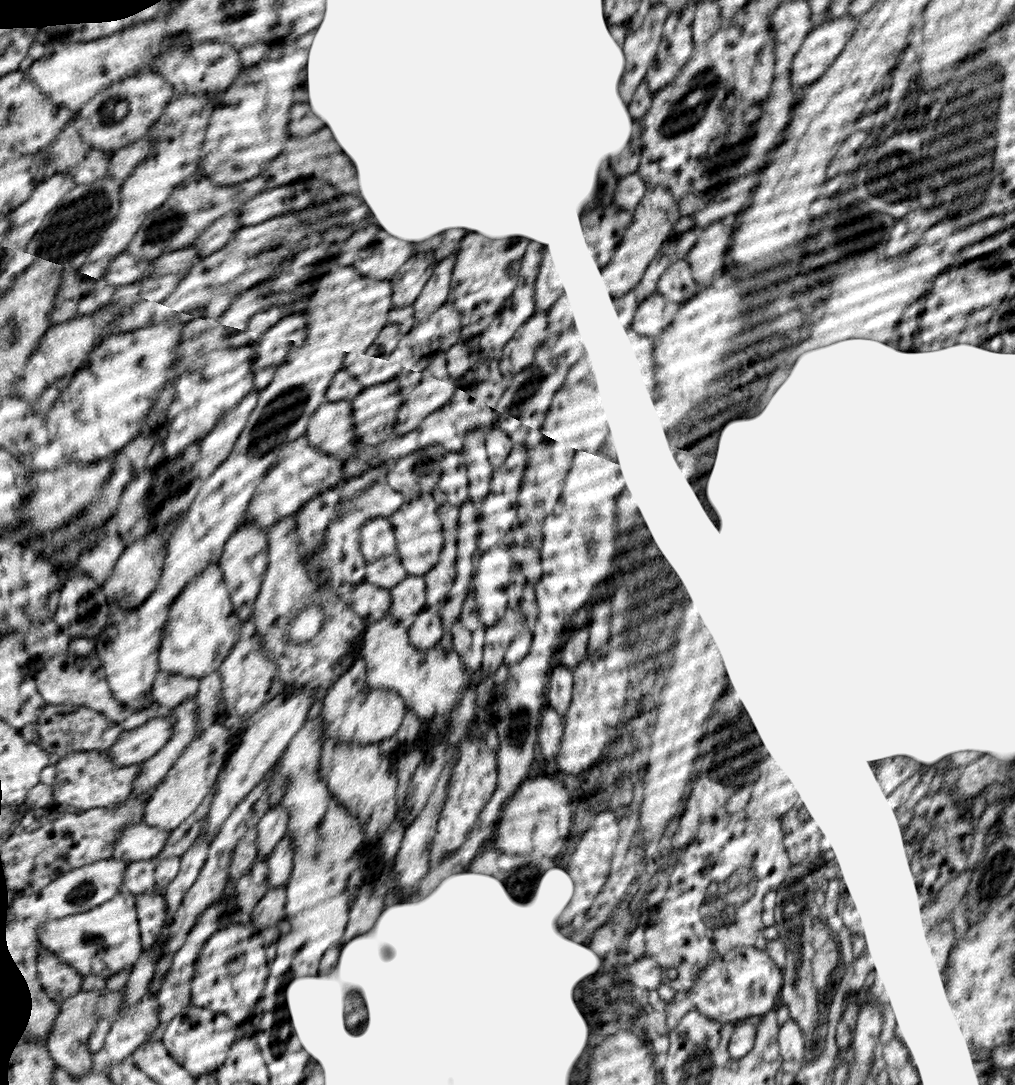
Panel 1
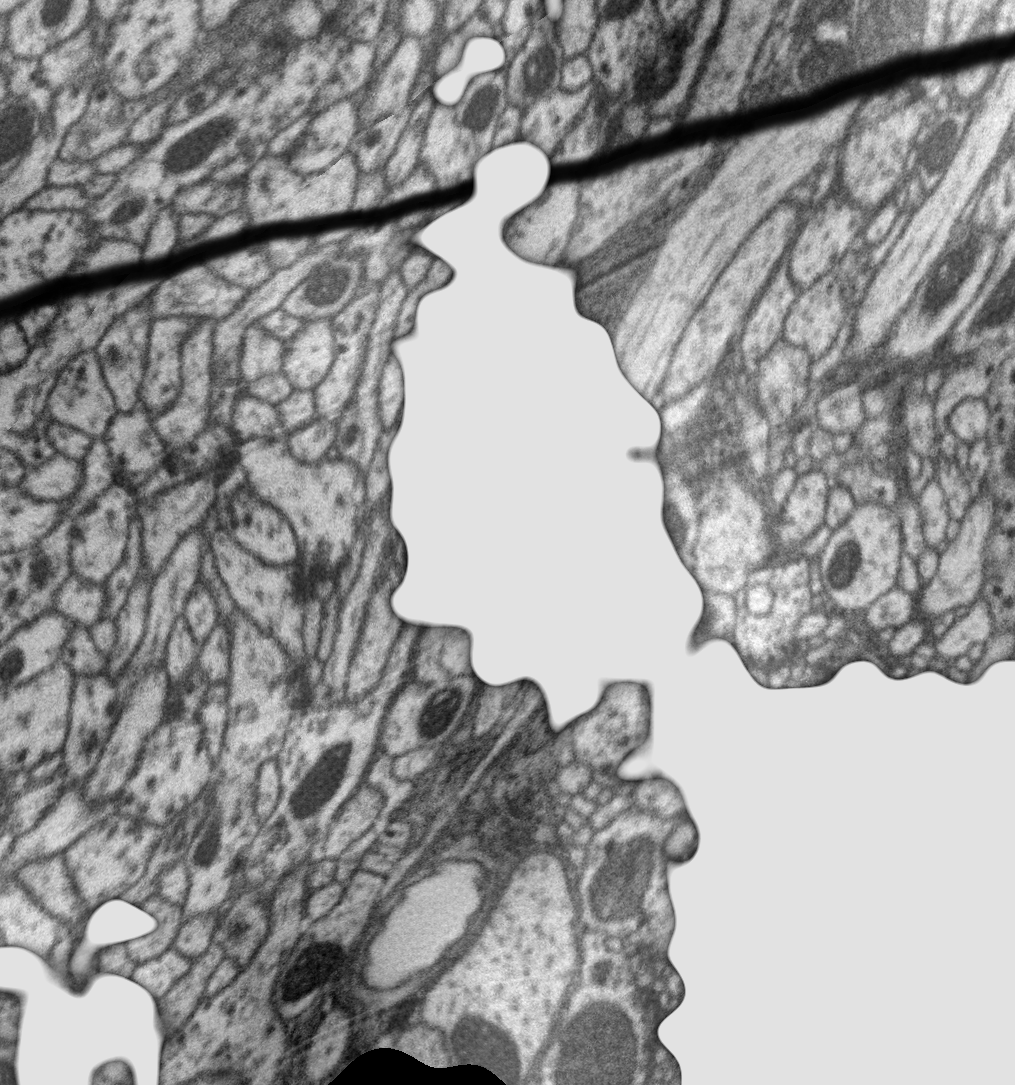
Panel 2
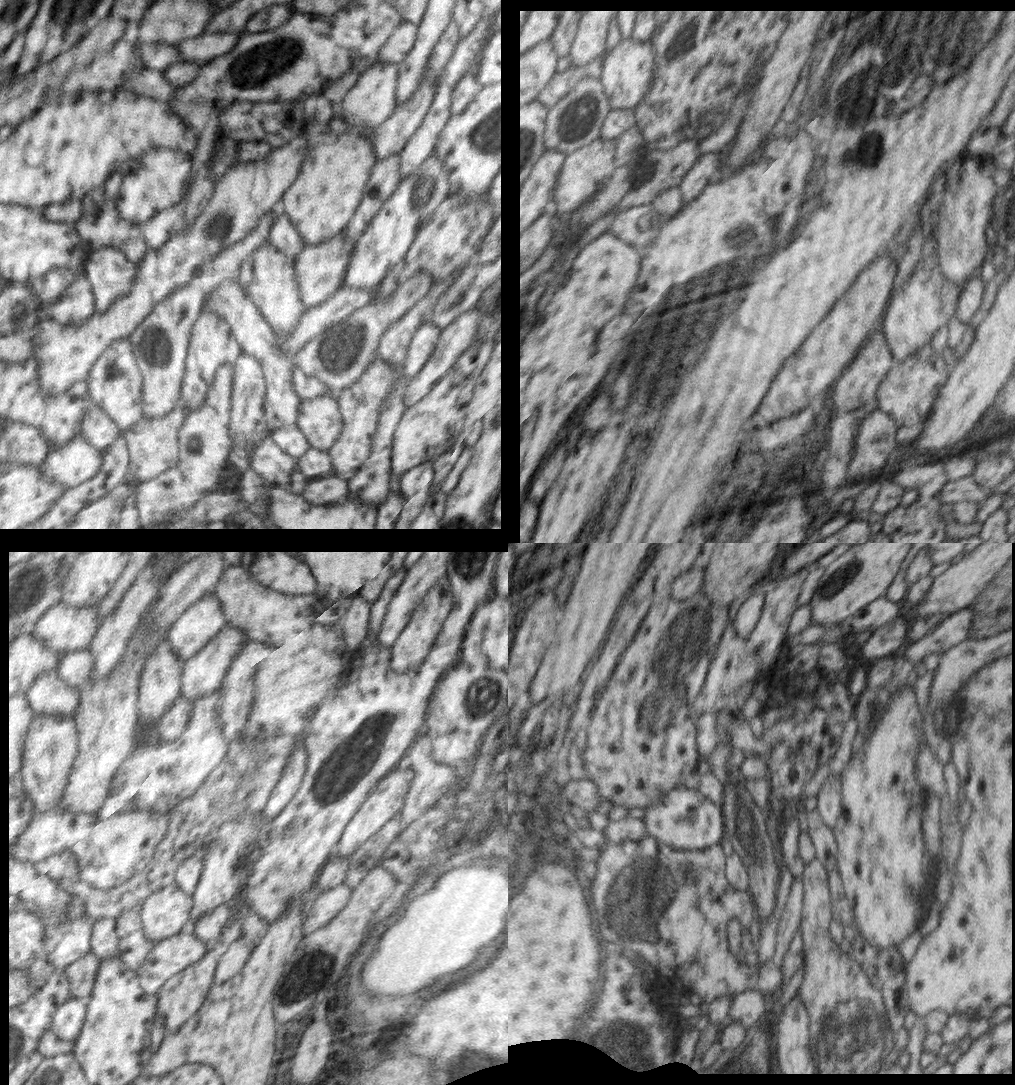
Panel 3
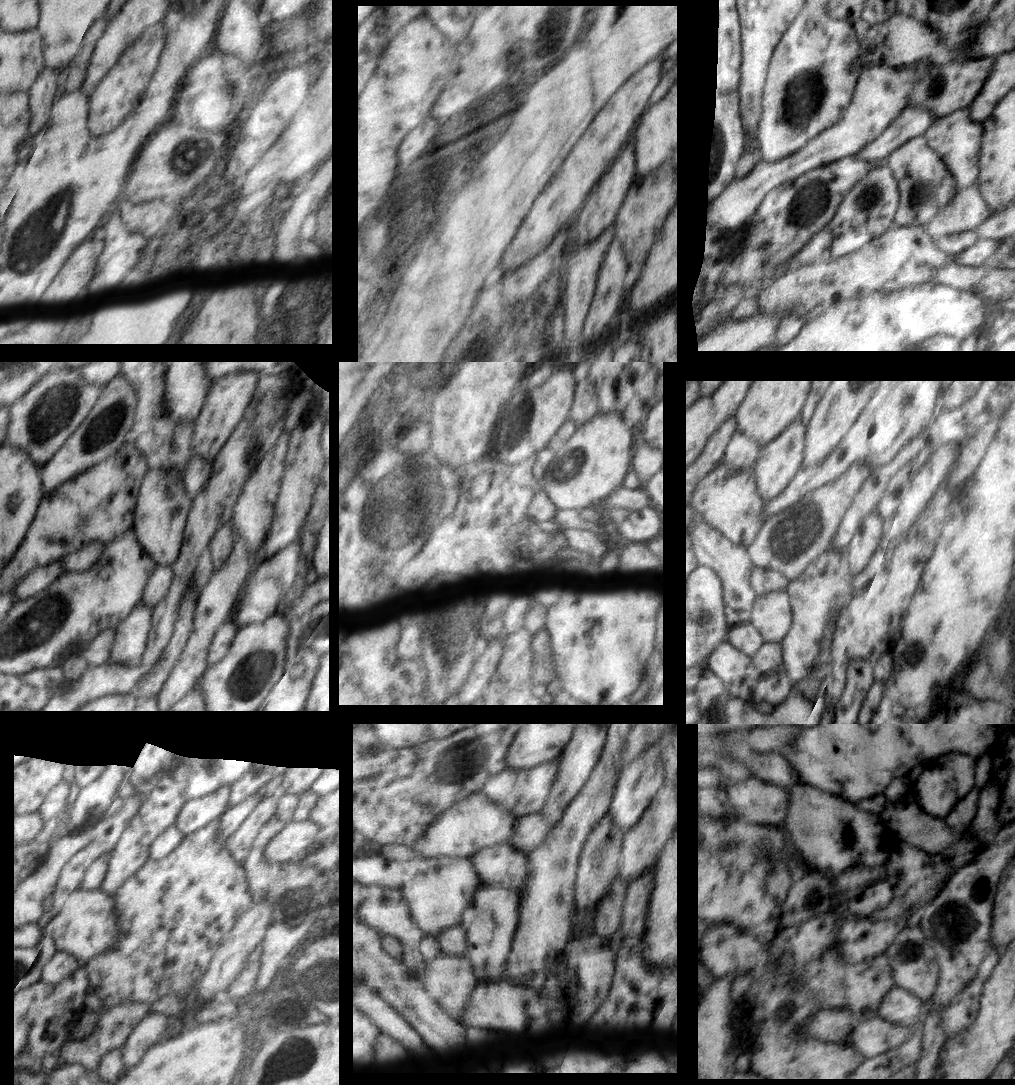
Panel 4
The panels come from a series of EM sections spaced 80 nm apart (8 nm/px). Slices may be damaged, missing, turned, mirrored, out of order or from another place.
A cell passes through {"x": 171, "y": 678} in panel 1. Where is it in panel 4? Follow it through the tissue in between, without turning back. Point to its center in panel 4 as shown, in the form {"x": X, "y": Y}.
{"x": 900, "y": 1006}

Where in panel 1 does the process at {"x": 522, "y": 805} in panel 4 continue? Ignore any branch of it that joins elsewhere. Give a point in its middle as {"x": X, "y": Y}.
{"x": 138, "y": 842}

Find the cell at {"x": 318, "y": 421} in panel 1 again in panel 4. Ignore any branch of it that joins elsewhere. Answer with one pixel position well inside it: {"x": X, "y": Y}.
{"x": 736, "y": 508}

